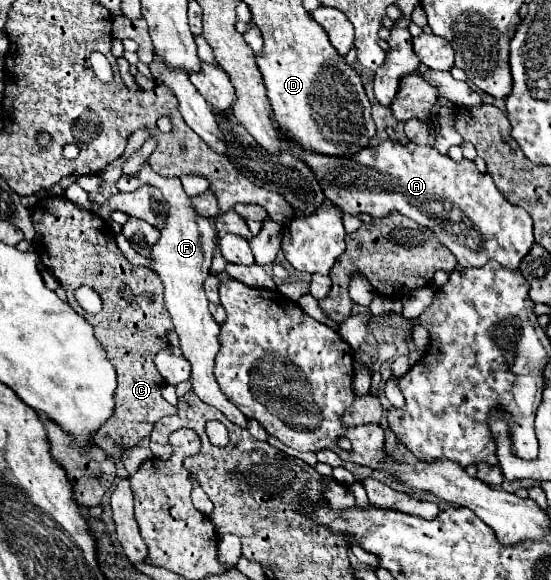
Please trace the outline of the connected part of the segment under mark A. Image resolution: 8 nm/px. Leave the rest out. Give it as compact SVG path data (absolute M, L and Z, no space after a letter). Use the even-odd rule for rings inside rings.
M384 141L378 147L368 147L348 157L326 157L292 145L290 151L308 163L326 199L344 213L386 217L396 209L432 229L456 255L460 267L482 267L488 259L496 259L506 269L518 269L520 259L534 245L532 217L522 207L508 203L496 189L494 179L488 173L482 175L470 159L456 163L434 147L402 145L398 141ZM450 207L460 211L460 221L450 221Z

